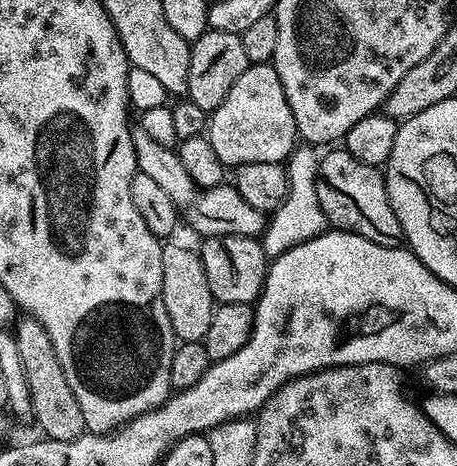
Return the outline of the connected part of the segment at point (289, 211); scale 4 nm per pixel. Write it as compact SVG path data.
M298 145L287 160L289 172L289 192L287 197L277 206L277 210L268 216L265 229L259 236L261 248L266 256L276 257L295 249L295 245L311 241L319 237L327 229L327 220L319 205L317 192L317 164L319 155L312 146Z

